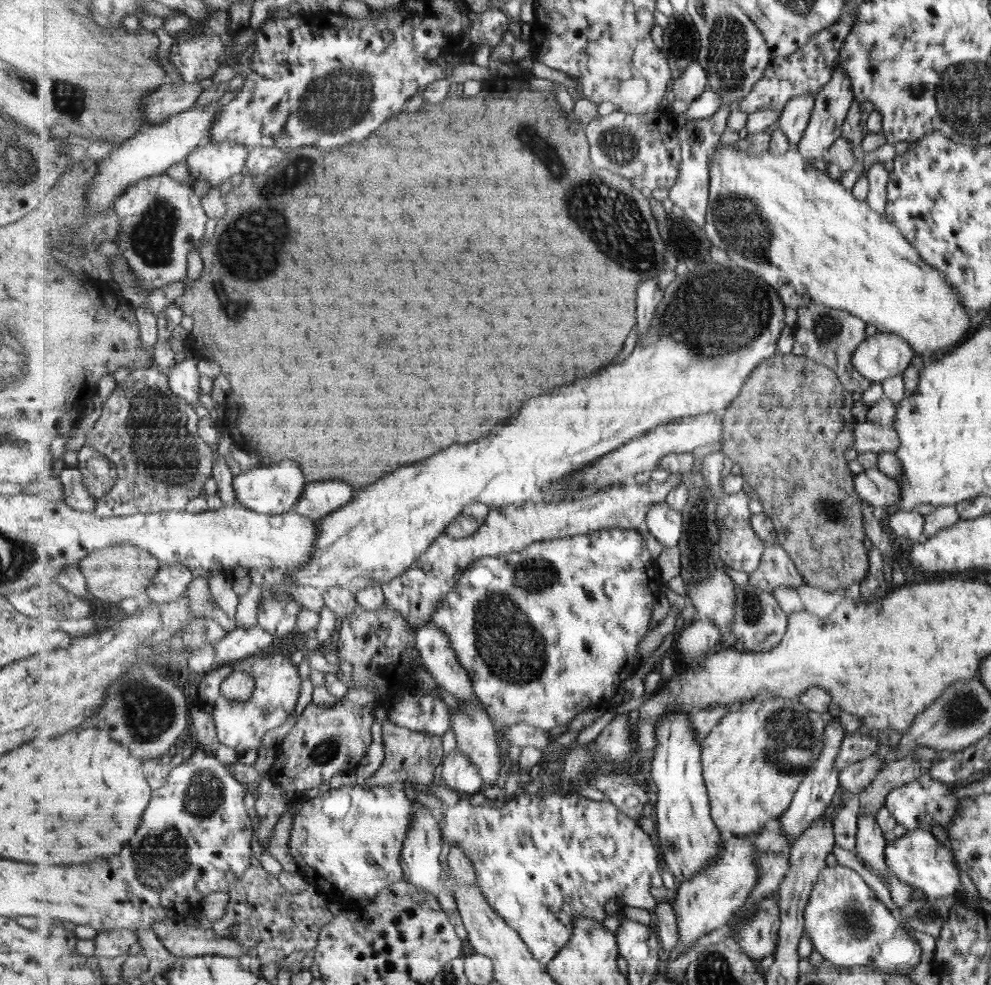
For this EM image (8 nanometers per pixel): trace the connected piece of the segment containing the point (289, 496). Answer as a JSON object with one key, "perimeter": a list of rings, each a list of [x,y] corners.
{"perimeter":[[[283,460],[279,463],[267,462],[262,467],[240,472],[234,476],[233,488],[238,500],[251,510],[261,514],[280,515],[293,510],[295,504],[300,501],[308,484],[306,480],[303,470],[295,462]]]}

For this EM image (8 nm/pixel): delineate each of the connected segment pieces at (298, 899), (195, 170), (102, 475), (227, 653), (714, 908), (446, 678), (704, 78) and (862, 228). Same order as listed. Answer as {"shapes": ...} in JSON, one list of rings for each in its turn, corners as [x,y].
{"shapes":[[[[261,863],[251,866],[243,876],[229,872],[226,879],[230,883],[227,913],[212,923],[212,932],[243,944],[245,954],[255,950],[260,963],[268,967],[293,952],[315,957],[322,929],[334,920],[327,906],[329,896],[324,895],[318,887],[307,886],[305,891],[299,893],[285,890],[277,876],[270,874]]],[[[213,140],[188,156],[187,167],[194,179],[206,178],[211,187],[217,187],[227,178],[236,181],[247,166],[249,155],[247,145]]],[[[83,446],[70,456],[71,462],[82,474],[83,486],[97,499],[103,498],[117,482],[117,468],[92,446]]],[[[258,623],[248,629],[236,627],[235,630],[228,631],[227,636],[215,645],[215,666],[249,658],[255,652],[267,648],[273,642],[273,637]]],[[[779,822],[776,830],[763,828],[743,839],[740,839],[740,836],[725,839],[722,848],[724,848],[722,853],[712,865],[707,867],[707,870],[703,870],[703,874],[699,874],[691,882],[677,884],[678,896],[673,900],[672,906],[679,927],[679,945],[672,957],[687,954],[689,950],[693,950],[697,946],[697,942],[703,936],[729,925],[735,918],[735,913],[747,903],[751,894],[754,894],[755,885],[759,881],[760,868],[756,857],[756,848],[766,850],[766,852],[783,853],[790,850],[790,840]]],[[[433,622],[417,627],[416,646],[439,686],[457,699],[481,703],[467,670],[451,646],[451,637],[443,627]]],[[[699,62],[686,67],[672,84],[675,98],[687,103],[695,102],[709,88],[709,77]]],[[[737,143],[733,145],[719,144],[710,162],[710,173],[712,174],[710,178],[710,205],[704,224],[707,238],[711,240],[714,246],[724,250],[731,258],[732,263],[737,263],[753,274],[762,276],[771,287],[778,290],[785,306],[799,309],[817,302],[831,308],[850,311],[851,314],[862,318],[866,323],[875,325],[878,331],[893,333],[904,338],[905,342],[910,343],[915,354],[919,352],[935,354],[937,352],[938,355],[941,355],[965,340],[967,331],[971,330],[969,329],[971,314],[966,312],[965,306],[962,306],[961,298],[958,298],[956,290],[950,285],[950,281],[945,277],[945,274],[923,262],[921,255],[910,245],[910,241],[904,237],[898,227],[886,219],[883,214],[879,214],[869,202],[857,200],[851,194],[851,189],[843,186],[840,180],[835,180],[827,170],[821,171],[813,167],[810,161],[802,157],[796,147],[792,147],[785,154],[776,155],[769,151],[751,154],[751,152],[742,151]]]]}

